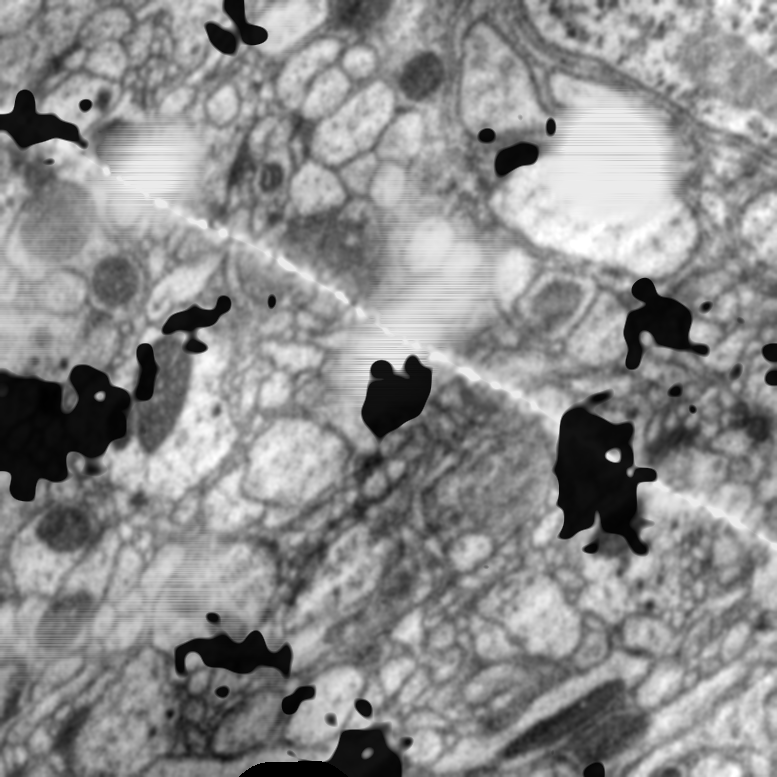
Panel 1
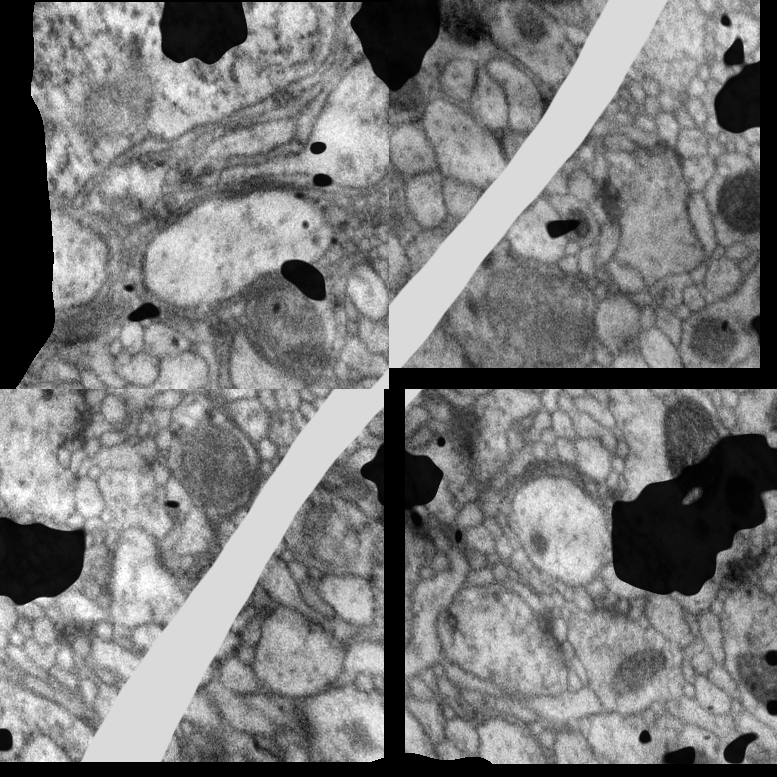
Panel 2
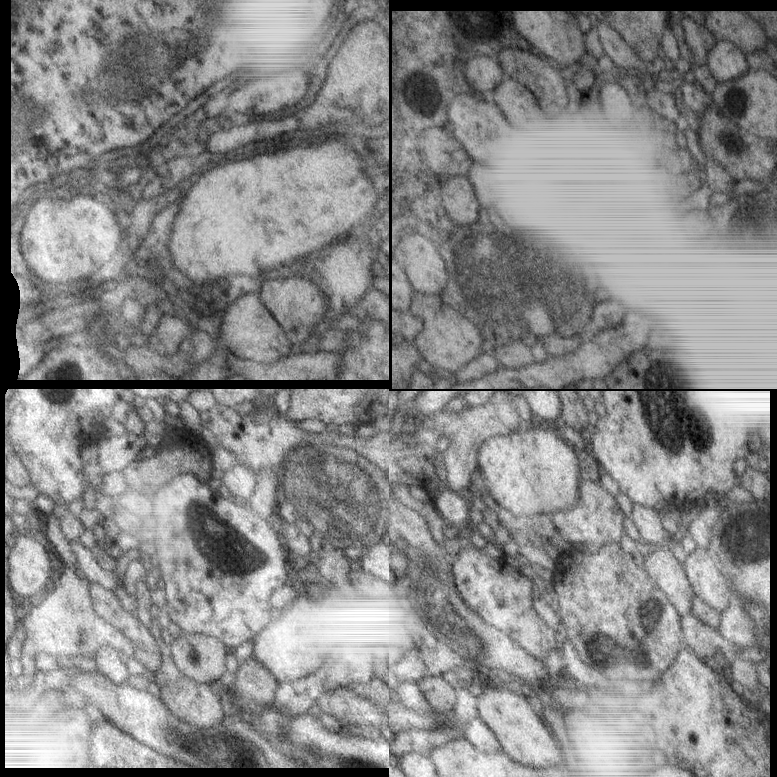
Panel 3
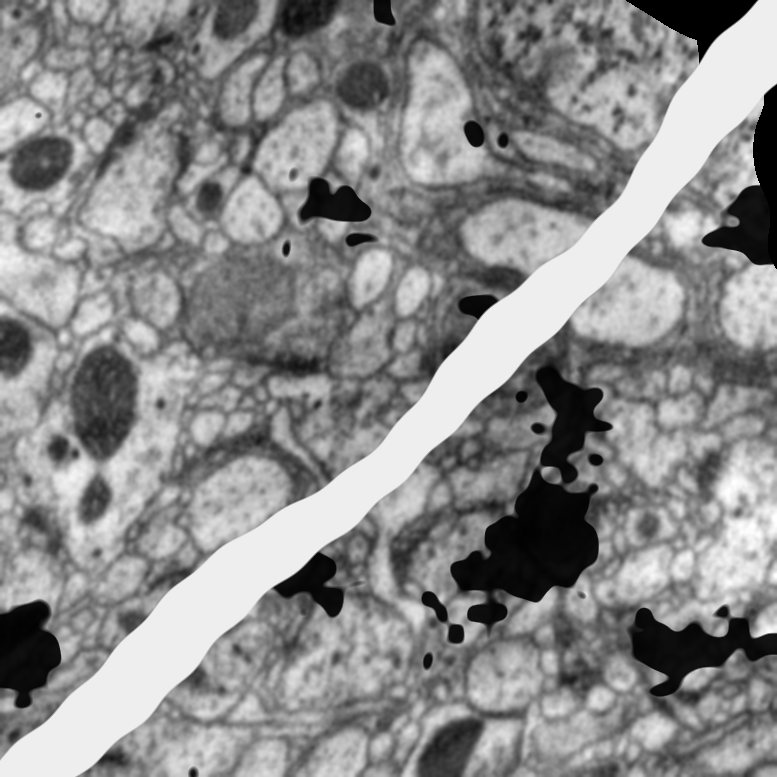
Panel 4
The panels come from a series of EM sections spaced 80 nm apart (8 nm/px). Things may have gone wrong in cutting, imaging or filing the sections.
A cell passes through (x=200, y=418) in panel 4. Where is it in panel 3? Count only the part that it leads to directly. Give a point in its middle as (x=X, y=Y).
(x=544, y=404)

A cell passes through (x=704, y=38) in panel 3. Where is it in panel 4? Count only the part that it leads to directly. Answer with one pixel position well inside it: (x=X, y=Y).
(x=84, y=81)

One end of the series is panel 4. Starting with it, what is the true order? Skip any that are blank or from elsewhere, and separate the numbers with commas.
4, 2, 1, 3

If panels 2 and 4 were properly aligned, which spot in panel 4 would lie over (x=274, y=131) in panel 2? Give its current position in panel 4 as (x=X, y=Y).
(x=523, y=132)

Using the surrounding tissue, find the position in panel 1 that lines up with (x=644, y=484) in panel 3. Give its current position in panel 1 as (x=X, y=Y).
(x=185, y=474)

